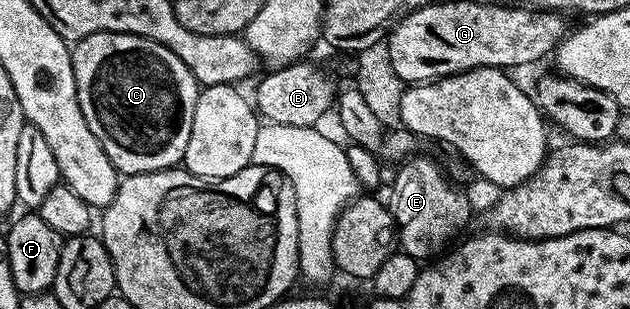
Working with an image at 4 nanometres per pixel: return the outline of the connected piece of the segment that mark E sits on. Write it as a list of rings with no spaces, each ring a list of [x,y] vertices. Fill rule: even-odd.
[[[410,156],[398,166],[400,169],[387,207],[395,219],[400,248],[414,259],[425,261],[427,257],[438,256],[466,225],[471,215],[471,203],[461,190],[449,184],[431,158],[417,156]]]

